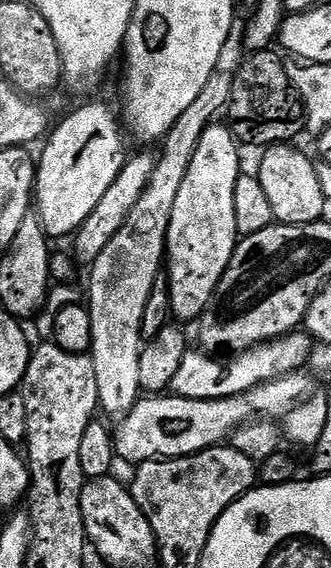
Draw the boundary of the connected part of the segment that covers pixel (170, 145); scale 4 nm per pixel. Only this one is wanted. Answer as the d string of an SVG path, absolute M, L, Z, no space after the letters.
M233 30L223 41L223 53L219 53L219 61L215 61L215 69L211 69L211 78L207 85L203 85L203 93L195 97L195 101L183 112L183 117L171 125L163 142L160 144L161 151L157 155L157 164L151 173L151 181L147 181L147 189L143 189L143 197L139 197L135 209L131 209L127 221L123 221L123 229L111 237L111 242L103 253L91 264L93 271L89 275L89 293L87 289L87 306L91 313L91 341L93 350L91 358L95 365L95 385L97 386L97 402L102 412L120 421L125 414L135 406L138 399L142 398L143 392L139 385L139 357L143 340L141 330L143 329L143 309L147 309L147 297L151 297L151 289L155 281L162 274L163 264L167 259L167 233L171 225L171 209L175 209L175 197L179 197L179 188L183 186L183 177L187 177L187 168L191 165L191 157L195 157L195 148L199 146L199 137L214 122L217 114L224 112L229 106L231 97L231 85L235 85L235 77L239 69L244 65L247 58L245 50L245 36L240 30Z

